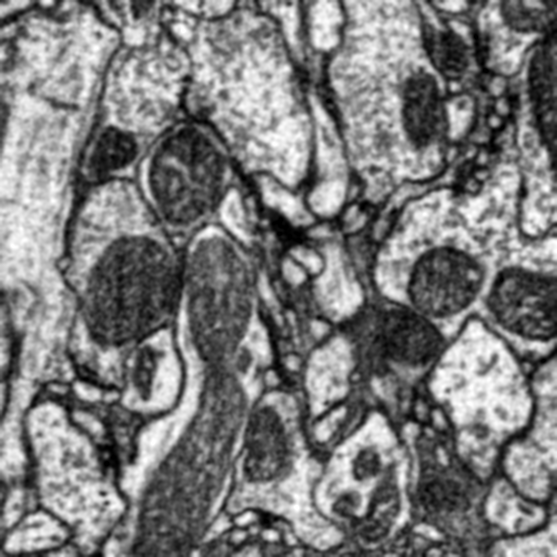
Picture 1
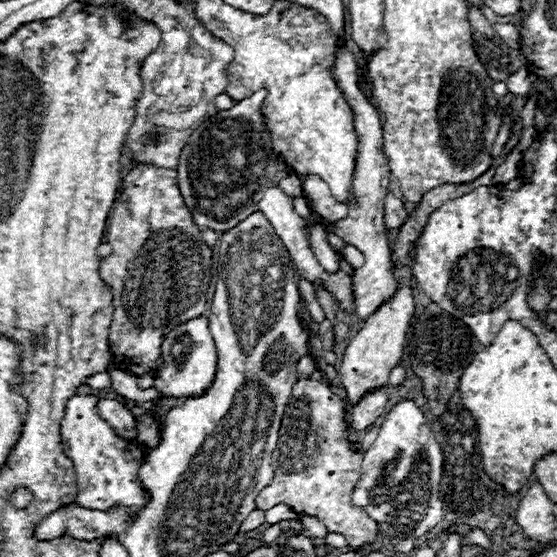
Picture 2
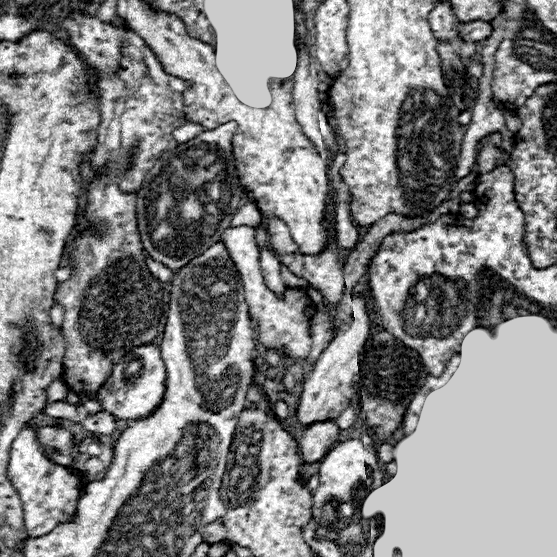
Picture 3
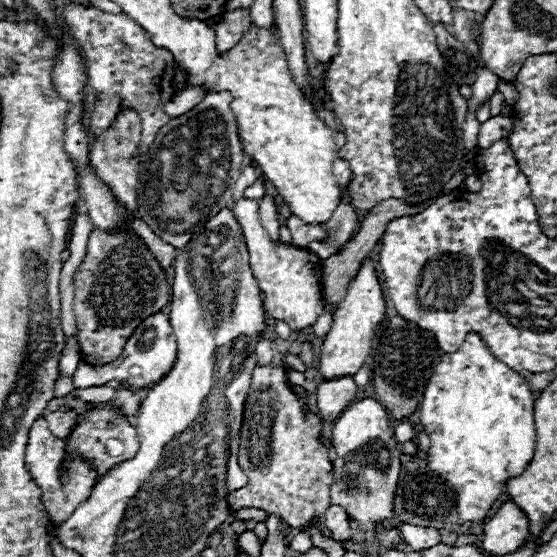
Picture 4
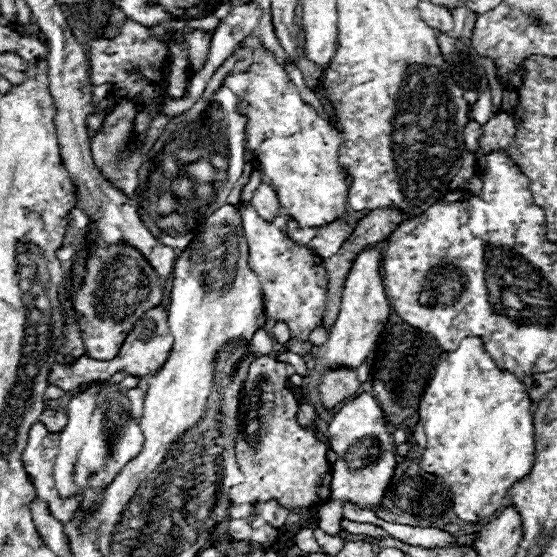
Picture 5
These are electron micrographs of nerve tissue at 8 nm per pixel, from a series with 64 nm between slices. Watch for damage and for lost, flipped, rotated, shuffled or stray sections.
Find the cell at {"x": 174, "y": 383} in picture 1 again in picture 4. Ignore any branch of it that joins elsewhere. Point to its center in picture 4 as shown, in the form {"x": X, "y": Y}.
{"x": 150, "y": 354}

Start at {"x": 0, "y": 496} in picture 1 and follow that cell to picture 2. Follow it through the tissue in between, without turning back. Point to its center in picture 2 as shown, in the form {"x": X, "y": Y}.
{"x": 22, "y": 499}

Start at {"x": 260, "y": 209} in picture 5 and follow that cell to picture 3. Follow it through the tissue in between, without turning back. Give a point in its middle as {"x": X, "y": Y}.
{"x": 272, "y": 268}

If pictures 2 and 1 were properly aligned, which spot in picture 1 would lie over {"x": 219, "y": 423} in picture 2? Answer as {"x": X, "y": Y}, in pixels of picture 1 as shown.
{"x": 185, "y": 430}

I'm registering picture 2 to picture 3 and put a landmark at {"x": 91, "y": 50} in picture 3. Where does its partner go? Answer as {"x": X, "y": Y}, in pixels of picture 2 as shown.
{"x": 123, "y": 22}

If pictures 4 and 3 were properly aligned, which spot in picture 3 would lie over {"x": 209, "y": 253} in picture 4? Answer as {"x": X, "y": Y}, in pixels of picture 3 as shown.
{"x": 204, "y": 281}

